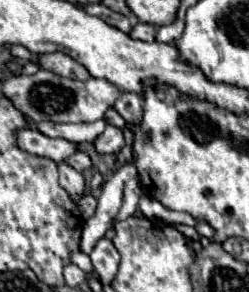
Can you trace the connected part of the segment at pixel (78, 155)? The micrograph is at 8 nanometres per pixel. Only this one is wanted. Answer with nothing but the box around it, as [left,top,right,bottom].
[66,151,92,171]

